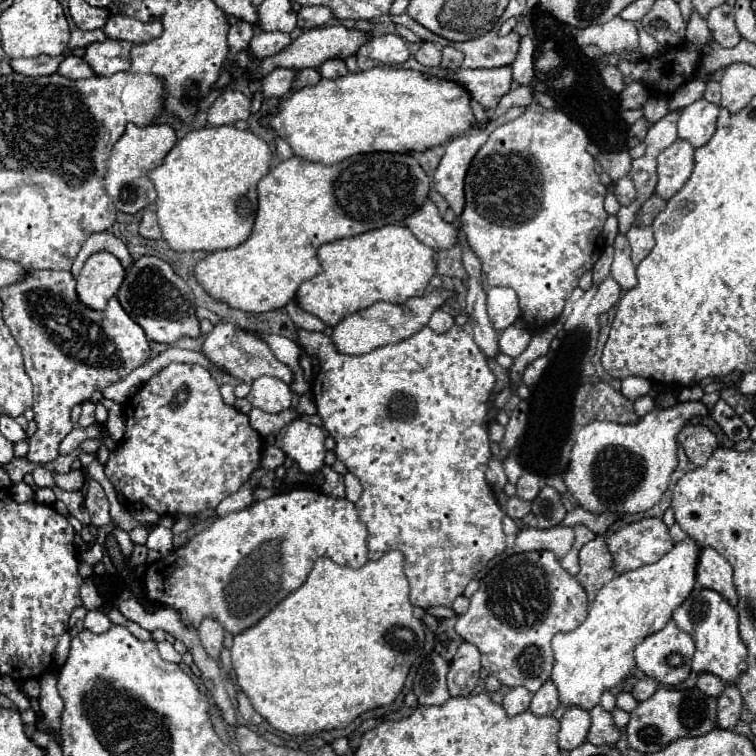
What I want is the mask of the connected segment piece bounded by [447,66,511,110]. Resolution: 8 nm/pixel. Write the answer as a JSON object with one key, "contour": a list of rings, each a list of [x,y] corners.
{"contour":[[[511,66],[501,68],[467,68],[457,70],[455,74],[447,76],[449,80],[461,84],[473,100],[477,100],[483,108],[491,110],[495,102],[511,88]]]}

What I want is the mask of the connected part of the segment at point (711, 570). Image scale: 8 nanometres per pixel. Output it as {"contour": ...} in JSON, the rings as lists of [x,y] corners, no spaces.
{"contour":[[[699,546],[699,562],[695,568],[695,584],[699,588],[711,588],[725,596],[729,604],[735,606],[737,592],[733,584],[733,568],[731,564],[715,552],[711,546]]]}

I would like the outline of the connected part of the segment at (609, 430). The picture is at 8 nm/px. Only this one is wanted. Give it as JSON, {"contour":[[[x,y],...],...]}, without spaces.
{"contour":[[[685,402],[667,410],[651,410],[635,424],[617,424],[617,422],[589,422],[585,424],[575,440],[569,468],[565,472],[565,486],[577,500],[577,504],[593,514],[639,514],[653,508],[663,492],[669,488],[671,474],[677,468],[677,434],[683,426],[697,414],[707,414],[707,408],[701,402]]]}

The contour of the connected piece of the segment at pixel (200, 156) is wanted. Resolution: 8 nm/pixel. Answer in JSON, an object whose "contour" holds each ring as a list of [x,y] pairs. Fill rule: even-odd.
{"contour":[[[207,126],[189,132],[183,140],[179,140],[165,156],[163,164],[147,174],[157,190],[155,214],[169,248],[175,252],[215,252],[243,244],[249,238],[255,222],[257,182],[269,172],[269,162],[271,148],[267,146],[267,142],[249,130],[237,130],[233,126]]]}

